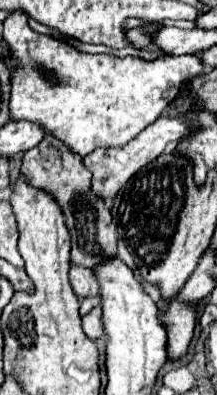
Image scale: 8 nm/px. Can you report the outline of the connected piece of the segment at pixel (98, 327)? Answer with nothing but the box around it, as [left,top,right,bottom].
[83,306,105,340]

